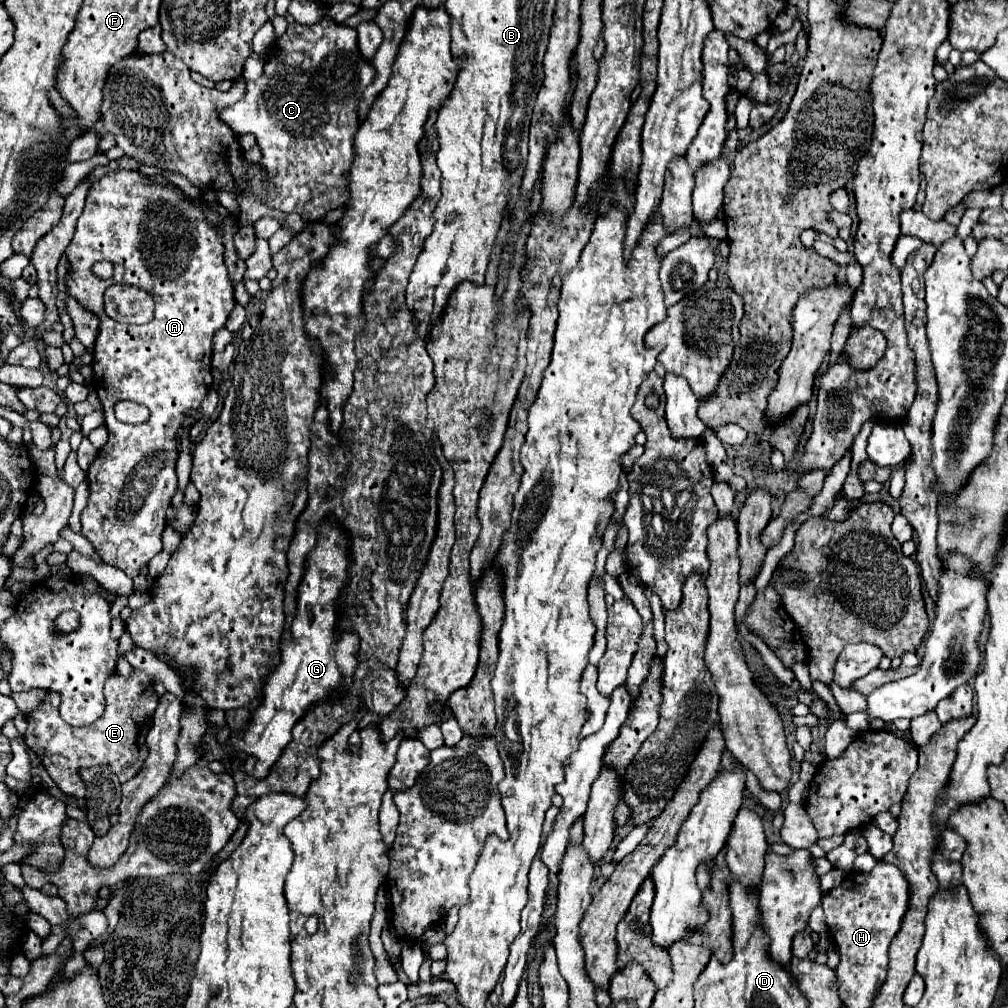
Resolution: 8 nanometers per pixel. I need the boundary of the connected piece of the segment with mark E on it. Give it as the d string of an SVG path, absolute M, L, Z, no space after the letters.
M134 670L126 678L112 674L104 684L104 696L106 696L104 714L94 724L84 728L70 726L62 720L58 692L48 692L44 702L26 716L28 718L28 730L24 734L26 744L38 754L38 758L46 766L46 772L58 784L58 788L62 792L80 798L78 800L80 806L84 804L82 800L84 784L78 776L80 768L110 764L114 766L112 772L120 778L120 782L126 782L136 776L136 772L142 768L142 762L148 754L146 732L152 726L152 714L158 704L152 680L140 670Z

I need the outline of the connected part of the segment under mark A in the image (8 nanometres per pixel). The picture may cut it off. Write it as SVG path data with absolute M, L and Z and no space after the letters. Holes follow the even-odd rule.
M116 170L96 180L86 196L86 206L78 218L74 238L66 248L66 256L72 264L72 278L68 282L70 296L78 296L78 302L92 310L100 318L100 334L94 346L94 378L92 384L104 406L104 418L108 428L108 442L98 450L96 460L88 468L90 498L82 510L82 534L94 544L106 564L124 570L130 578L162 550L162 532L166 528L166 510L176 494L176 462L178 440L176 434L182 428L186 410L198 410L212 384L212 336L222 328L234 308L234 288L228 280L224 266L224 246L220 234L204 220L204 214L178 198L172 190L152 184L148 176L138 170ZM108 260L114 264L114 274L108 280L92 274L92 264ZM112 284L134 284L152 292L156 302L154 320L142 326L116 324L104 312L104 290ZM120 400L134 400L146 404L150 418L144 424L132 426L116 420L114 404Z

